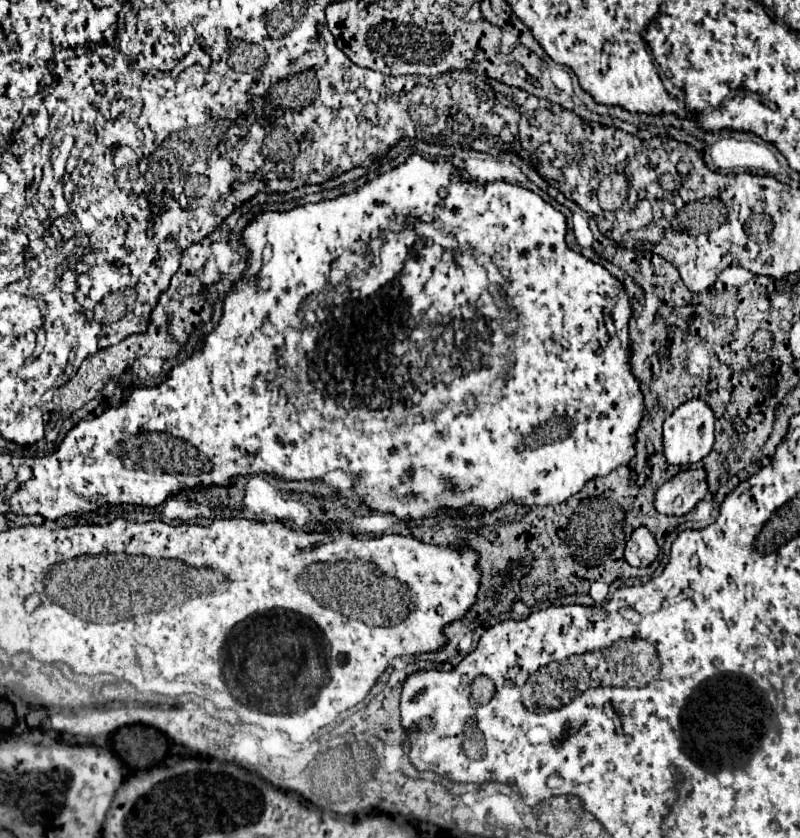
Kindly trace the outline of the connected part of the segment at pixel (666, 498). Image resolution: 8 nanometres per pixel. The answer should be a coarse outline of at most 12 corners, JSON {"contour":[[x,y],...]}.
{"contour":[[684,469],[656,491],[656,509],[686,515],[708,493],[704,469]]}

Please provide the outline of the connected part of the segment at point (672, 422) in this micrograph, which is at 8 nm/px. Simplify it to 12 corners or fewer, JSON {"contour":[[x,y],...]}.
{"contour":[[690,399],[664,421],[672,465],[702,461],[714,443],[714,413]]}

